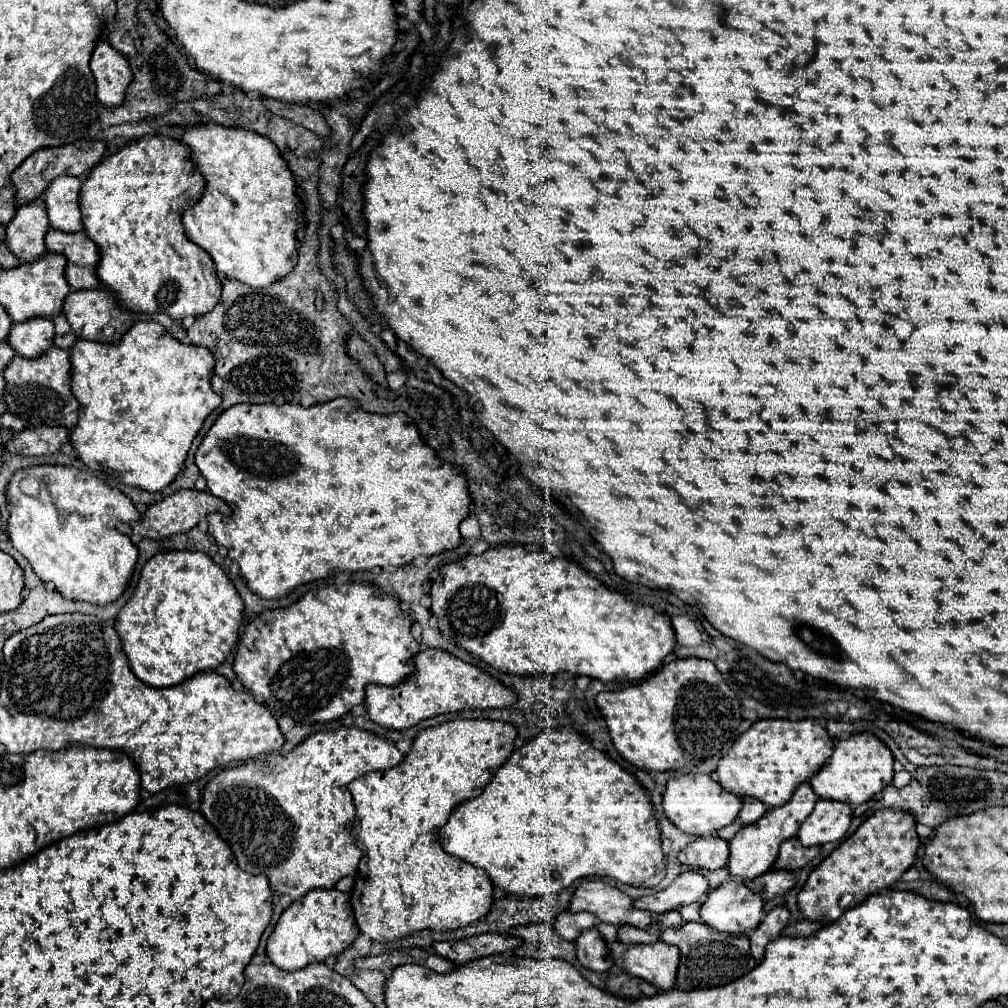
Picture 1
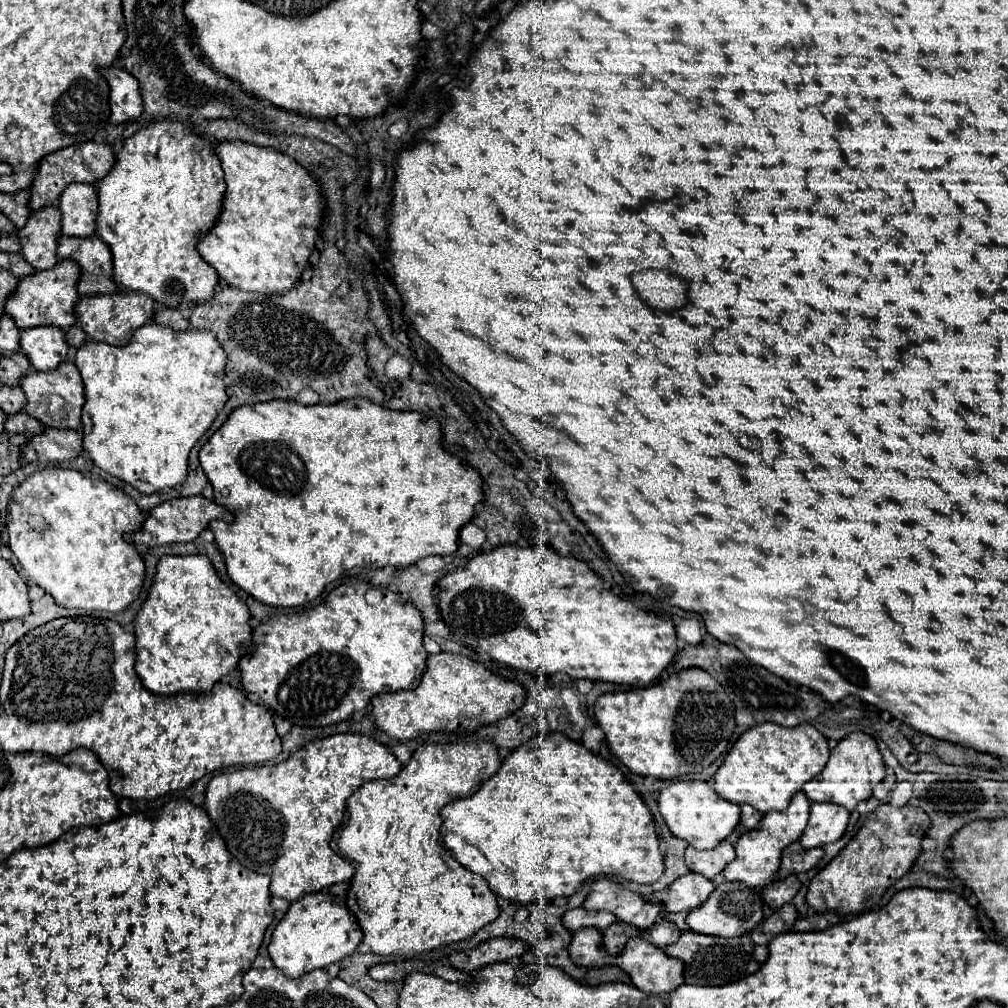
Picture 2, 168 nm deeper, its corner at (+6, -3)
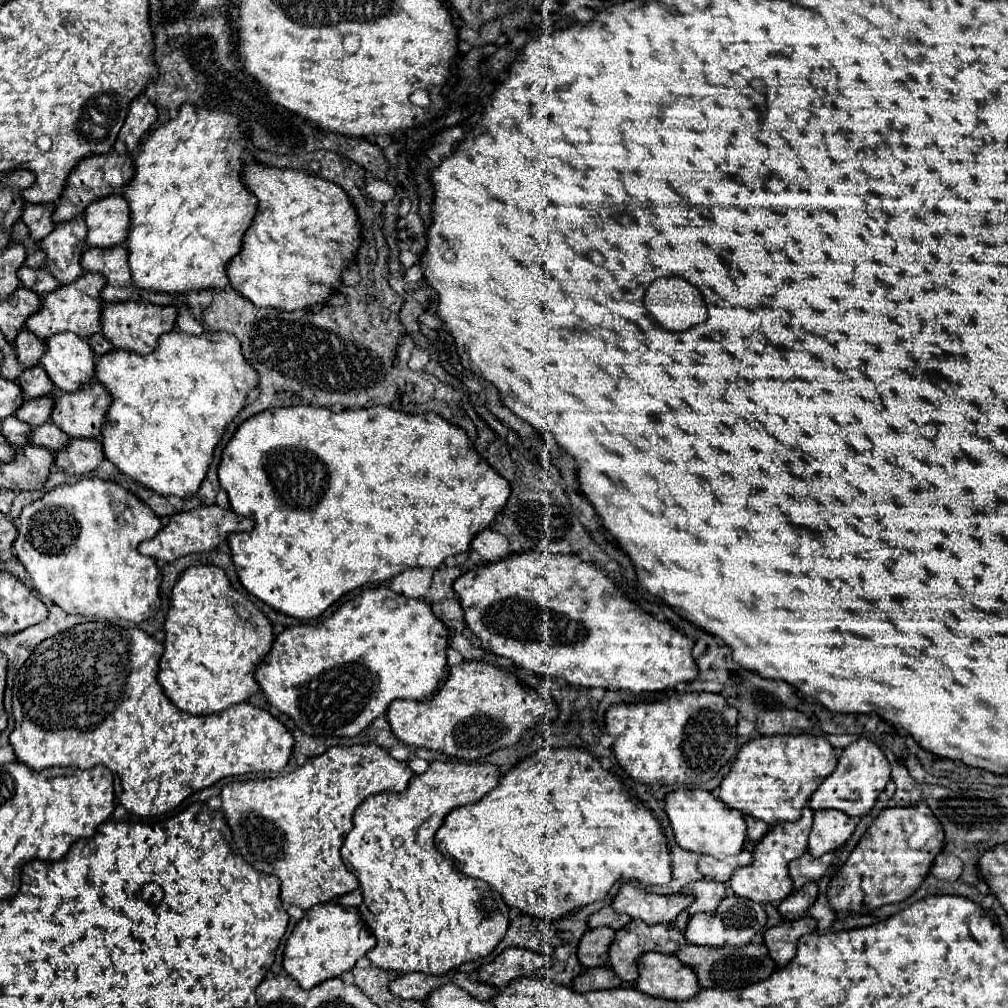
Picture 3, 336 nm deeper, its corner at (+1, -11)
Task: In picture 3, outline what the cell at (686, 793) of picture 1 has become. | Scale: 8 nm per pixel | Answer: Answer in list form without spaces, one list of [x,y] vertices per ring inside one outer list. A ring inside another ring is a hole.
[[[678,789],[666,795],[664,811],[670,819],[676,843],[694,853],[712,855],[716,859],[724,859],[728,855],[738,855],[746,841],[746,821],[744,815],[736,809],[726,807],[720,799],[716,799],[710,791],[704,789]]]

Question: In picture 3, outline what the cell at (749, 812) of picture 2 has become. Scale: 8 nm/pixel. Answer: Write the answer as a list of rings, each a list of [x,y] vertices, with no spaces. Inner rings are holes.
[[[746,817],[746,823],[748,823],[748,839],[750,841],[758,841],[758,839],[762,839],[764,835],[766,835],[766,831],[768,831],[768,825],[764,823],[764,821],[760,821],[760,819],[754,819],[754,817]]]

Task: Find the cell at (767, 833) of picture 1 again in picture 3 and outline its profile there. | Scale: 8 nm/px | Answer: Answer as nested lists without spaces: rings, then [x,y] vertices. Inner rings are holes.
[[[810,807],[802,809],[802,817],[798,821],[778,821],[762,841],[752,851],[752,863],[746,867],[738,867],[732,873],[730,887],[736,895],[758,901],[758,903],[774,903],[782,901],[782,897],[788,897],[792,891],[792,881],[788,875],[788,863],[792,859],[798,859],[808,849],[808,833],[812,829],[812,815],[814,811]]]

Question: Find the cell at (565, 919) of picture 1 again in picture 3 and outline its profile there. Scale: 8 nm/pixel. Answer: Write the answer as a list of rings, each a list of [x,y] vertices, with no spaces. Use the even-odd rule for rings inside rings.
[[[604,907],[598,913],[588,917],[588,927],[612,927],[612,929],[620,929],[630,921],[628,915],[618,915],[614,913],[612,907]]]

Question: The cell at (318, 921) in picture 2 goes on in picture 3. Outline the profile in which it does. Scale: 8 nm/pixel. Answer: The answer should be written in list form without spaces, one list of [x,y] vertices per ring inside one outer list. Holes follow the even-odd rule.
[[[320,903],[310,907],[290,933],[284,947],[282,967],[302,989],[310,989],[326,979],[340,977],[344,971],[350,971],[356,961],[364,957],[366,951],[370,951],[374,945],[374,935],[354,907]]]

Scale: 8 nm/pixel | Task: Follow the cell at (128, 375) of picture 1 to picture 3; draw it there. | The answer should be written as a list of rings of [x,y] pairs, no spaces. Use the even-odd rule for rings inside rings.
[[[170,331],[170,333],[164,333],[158,341],[158,347],[142,357],[142,355],[136,355],[132,351],[122,351],[122,349],[112,349],[108,353],[104,353],[102,357],[96,359],[96,371],[94,371],[94,377],[98,379],[98,383],[102,383],[106,387],[106,391],[110,393],[112,397],[112,403],[110,403],[110,409],[106,413],[106,423],[102,425],[102,449],[104,449],[104,457],[114,465],[118,467],[124,475],[128,475],[132,481],[140,483],[142,487],[146,489],[152,489],[164,497],[168,495],[176,495],[180,499],[186,499],[186,497],[192,497],[202,479],[206,477],[206,471],[208,471],[208,465],[212,461],[212,453],[214,453],[214,447],[218,445],[218,441],[222,439],[224,435],[224,429],[226,425],[238,415],[238,411],[244,407],[244,397],[250,389],[256,387],[256,381],[258,381],[258,375],[252,371],[252,367],[246,363],[246,359],[242,357],[242,351],[240,351],[240,341],[232,335],[232,333],[202,333],[198,337],[194,335],[186,335],[186,333],[180,333],[180,331]]]

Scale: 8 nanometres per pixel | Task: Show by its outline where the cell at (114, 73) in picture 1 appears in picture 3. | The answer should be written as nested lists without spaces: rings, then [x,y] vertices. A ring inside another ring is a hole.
[[[140,93],[138,97],[134,97],[128,105],[128,115],[126,121],[118,133],[118,139],[126,143],[128,151],[136,149],[140,139],[144,137],[144,133],[150,129],[150,125],[156,121],[156,107],[152,105],[152,101],[146,101],[146,95]]]

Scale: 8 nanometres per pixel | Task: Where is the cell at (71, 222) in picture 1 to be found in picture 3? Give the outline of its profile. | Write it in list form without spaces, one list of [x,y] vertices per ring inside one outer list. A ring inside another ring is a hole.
[[[120,195],[92,201],[84,211],[84,221],[88,227],[88,247],[120,245],[128,235],[128,205]]]

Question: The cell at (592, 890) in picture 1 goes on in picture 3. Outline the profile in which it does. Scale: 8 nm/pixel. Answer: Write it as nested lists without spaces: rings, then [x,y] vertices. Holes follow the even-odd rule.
[[[624,883],[612,901],[616,913],[626,913],[632,919],[642,919],[646,925],[672,923],[694,899],[690,895],[654,895],[634,885]]]

